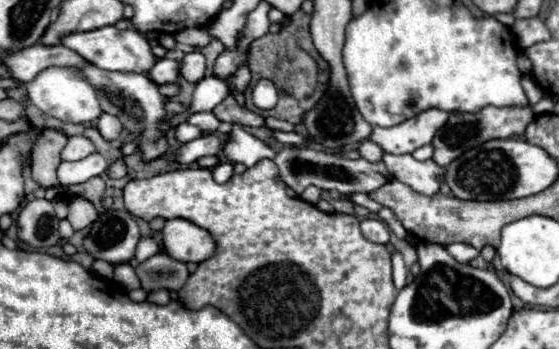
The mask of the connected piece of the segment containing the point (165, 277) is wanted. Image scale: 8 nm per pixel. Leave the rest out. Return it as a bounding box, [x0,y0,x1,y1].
[136,254,188,292]

